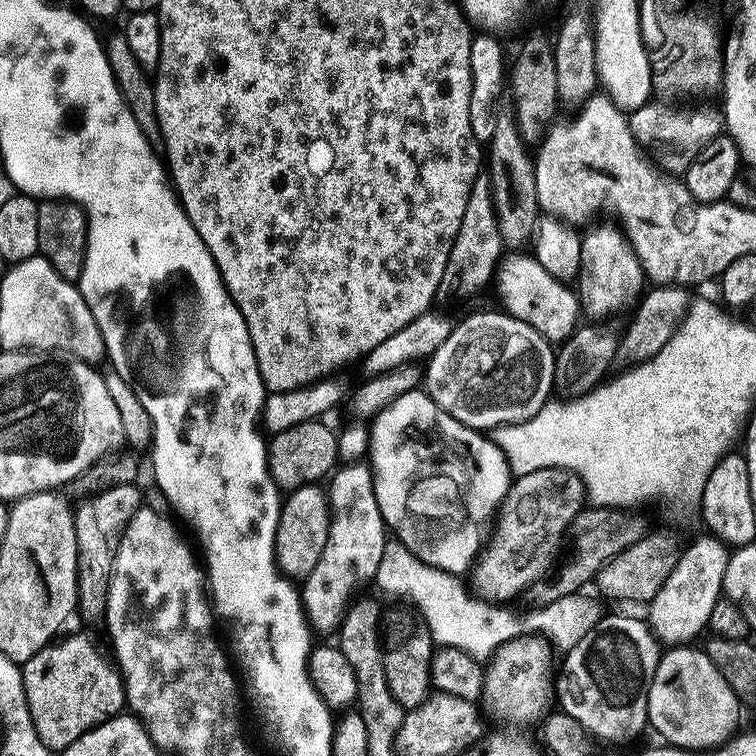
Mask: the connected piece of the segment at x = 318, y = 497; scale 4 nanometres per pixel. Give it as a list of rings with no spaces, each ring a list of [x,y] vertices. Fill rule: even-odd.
[[[307,484],[301,488],[291,489],[280,506],[280,517],[276,527],[276,541],[274,547],[274,561],[277,569],[285,577],[303,578],[318,566],[318,558],[324,549],[328,537],[328,522],[330,509],[328,497],[323,487]]]

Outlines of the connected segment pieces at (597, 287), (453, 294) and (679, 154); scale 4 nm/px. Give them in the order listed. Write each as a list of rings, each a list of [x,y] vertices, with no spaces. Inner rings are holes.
[[[619,227],[595,228],[588,230],[593,232],[585,231],[580,242],[582,262],[578,277],[578,304],[583,315],[585,312],[592,319],[589,321],[604,322],[600,320],[622,311],[627,304],[635,305],[641,299],[646,288],[646,277],[627,235]]]
[[[484,174],[477,176],[470,190],[470,202],[466,202],[466,210],[462,213],[462,226],[458,226],[454,246],[448,255],[446,270],[442,270],[442,282],[438,286],[435,298],[437,305],[456,304],[459,300],[468,300],[475,292],[482,291],[487,284],[489,287],[491,276],[498,266],[502,247],[496,208],[492,205],[492,194],[489,177]]]
[[[649,102],[627,113],[628,129],[636,145],[650,157],[661,172],[683,177],[699,152],[722,132],[722,116],[716,112],[680,112],[679,107],[664,102]]]

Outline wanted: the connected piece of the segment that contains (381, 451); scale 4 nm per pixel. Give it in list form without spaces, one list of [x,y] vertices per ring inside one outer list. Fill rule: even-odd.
[[[424,390],[406,392],[377,412],[370,424],[367,455],[372,456],[372,481],[381,506],[387,506],[392,498],[402,498],[402,488],[410,490],[410,482],[404,476],[416,476],[416,470],[448,472],[452,482],[440,492],[446,492],[447,501],[463,502],[466,506],[468,503],[467,515],[480,522],[489,506],[495,507],[503,499],[510,483],[510,469],[498,445],[477,429],[459,424]],[[476,492],[484,504],[476,501]]]

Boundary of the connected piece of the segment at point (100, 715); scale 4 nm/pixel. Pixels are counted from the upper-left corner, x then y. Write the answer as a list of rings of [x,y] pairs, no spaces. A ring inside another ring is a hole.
[[[72,636],[61,644],[49,644],[22,665],[24,694],[34,730],[38,730],[38,738],[42,738],[44,745],[53,753],[63,753],[66,746],[91,728],[125,711],[124,681],[121,673],[109,664],[86,637]]]

